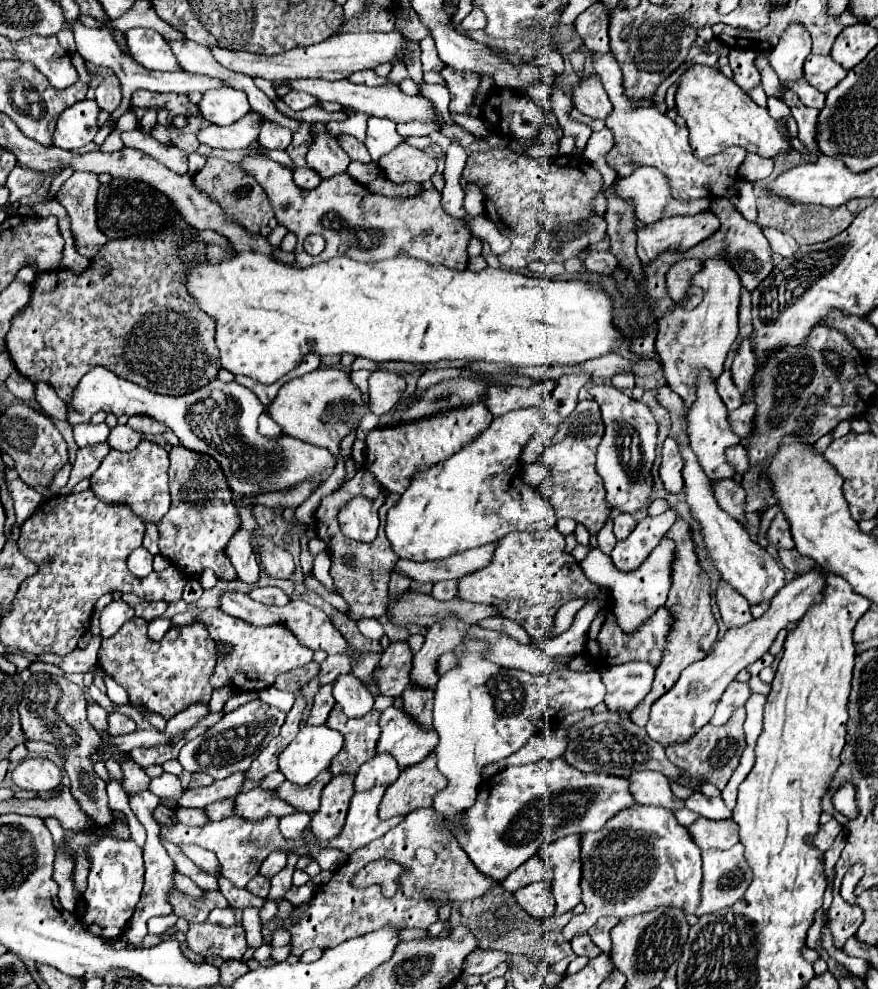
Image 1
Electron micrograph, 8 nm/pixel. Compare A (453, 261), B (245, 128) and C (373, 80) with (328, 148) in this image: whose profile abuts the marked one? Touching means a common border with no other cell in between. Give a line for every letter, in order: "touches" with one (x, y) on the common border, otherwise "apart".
A: touches (334, 176)
B: apart
C: apart

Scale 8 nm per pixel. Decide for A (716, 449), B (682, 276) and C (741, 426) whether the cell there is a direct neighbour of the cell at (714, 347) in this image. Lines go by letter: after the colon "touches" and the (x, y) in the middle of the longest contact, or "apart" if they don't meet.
A: touches (696, 387)
B: touches (696, 286)
C: apart

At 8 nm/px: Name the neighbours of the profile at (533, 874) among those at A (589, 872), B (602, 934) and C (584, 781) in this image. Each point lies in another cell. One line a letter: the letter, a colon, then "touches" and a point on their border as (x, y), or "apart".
A: apart
B: apart
C: touches (518, 867)

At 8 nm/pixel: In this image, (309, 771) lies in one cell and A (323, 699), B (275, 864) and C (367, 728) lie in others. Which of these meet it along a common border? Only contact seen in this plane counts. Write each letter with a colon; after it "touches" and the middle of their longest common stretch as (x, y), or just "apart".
A: touches (315, 725)
B: apart
C: touches (341, 746)

